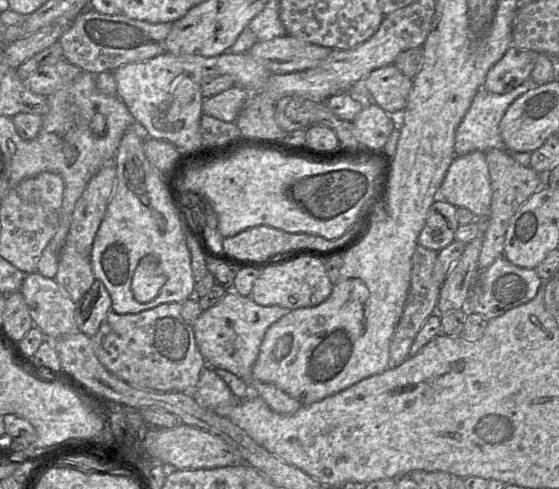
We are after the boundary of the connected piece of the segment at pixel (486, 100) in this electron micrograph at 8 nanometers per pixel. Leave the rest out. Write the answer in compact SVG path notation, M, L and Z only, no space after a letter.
M530 78L523 82L518 87L514 88L505 94L491 93L483 88L480 88L472 102L466 111L464 117L459 123L455 131L455 143L454 152L456 156L462 156L472 151L486 152L489 149L499 149L509 154L513 159L519 162L523 166L530 166L531 153L529 152L518 152L509 149L504 143L500 131L499 123L504 116L508 107L521 95L531 89L535 89L540 84L532 81Z

